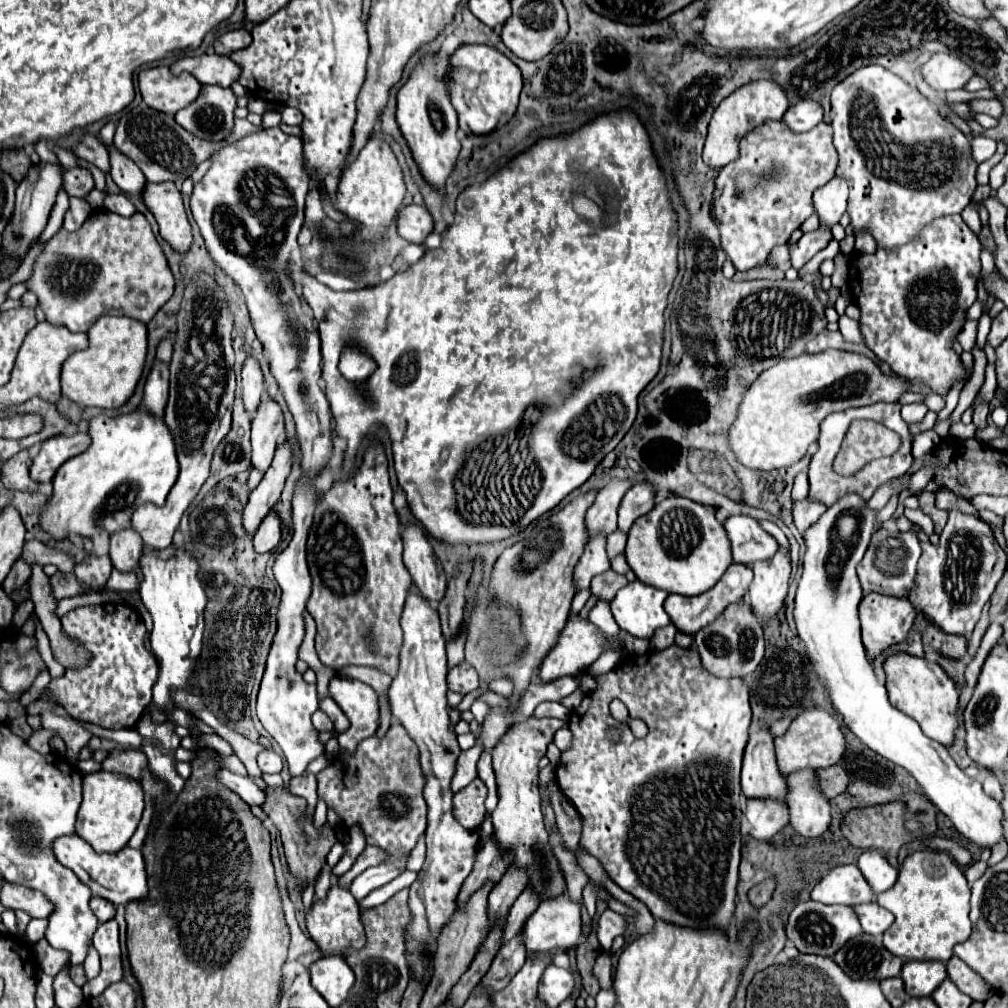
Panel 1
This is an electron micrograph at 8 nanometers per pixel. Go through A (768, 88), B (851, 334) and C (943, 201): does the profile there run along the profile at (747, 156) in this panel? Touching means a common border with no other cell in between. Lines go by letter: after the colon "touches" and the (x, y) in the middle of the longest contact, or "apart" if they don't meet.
A: touches (743, 136)
B: apart
C: touches (835, 148)

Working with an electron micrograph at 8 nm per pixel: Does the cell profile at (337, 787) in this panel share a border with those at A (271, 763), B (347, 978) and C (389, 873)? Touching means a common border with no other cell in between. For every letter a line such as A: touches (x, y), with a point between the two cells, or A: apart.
A: apart
B: apart
C: touches (395, 862)

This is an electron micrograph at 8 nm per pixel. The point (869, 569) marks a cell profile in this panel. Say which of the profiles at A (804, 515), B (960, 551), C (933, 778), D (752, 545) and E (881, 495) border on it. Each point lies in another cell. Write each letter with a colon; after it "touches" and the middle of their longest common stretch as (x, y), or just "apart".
A: apart
B: touches (916, 568)
C: touches (860, 562)
D: apart
E: apart

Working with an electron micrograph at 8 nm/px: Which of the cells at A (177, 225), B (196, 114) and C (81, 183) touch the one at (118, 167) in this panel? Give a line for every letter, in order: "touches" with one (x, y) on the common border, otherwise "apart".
A: touches (143, 189)
B: apart
C: apart

